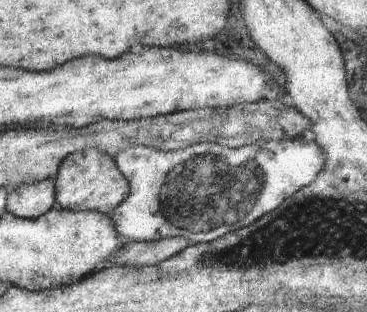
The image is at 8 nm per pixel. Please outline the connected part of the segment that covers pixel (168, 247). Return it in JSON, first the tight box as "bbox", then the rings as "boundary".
{"bbox":[95,237,190,271],"boundary":[[[184,237],[163,238],[155,241],[124,240],[123,247],[109,255],[107,261],[95,265],[96,271],[104,270],[107,265],[154,266],[167,261],[183,251],[190,243]]]}

